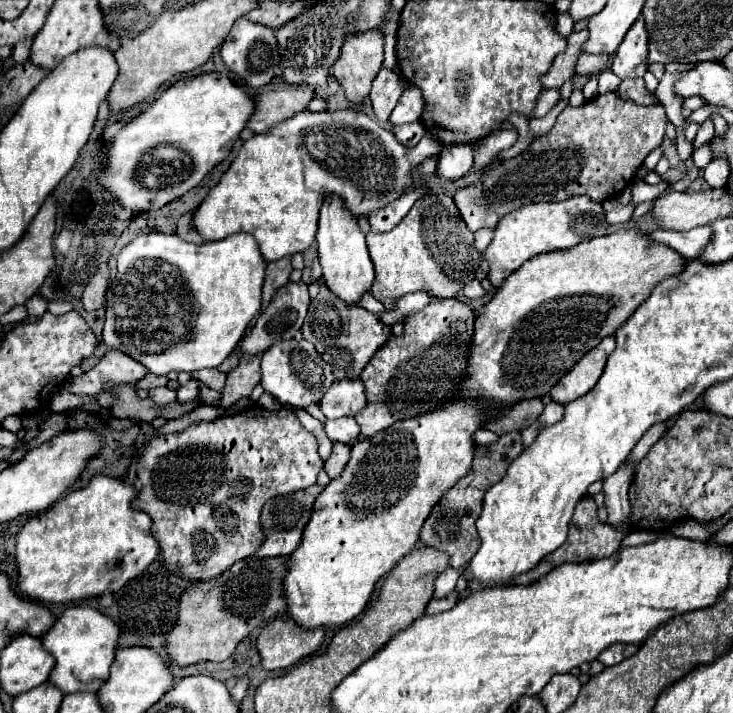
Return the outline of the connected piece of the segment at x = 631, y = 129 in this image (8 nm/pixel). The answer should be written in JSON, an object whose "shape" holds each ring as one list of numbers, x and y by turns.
{"shape":[[601,94,595,100,589,100,587,104,577,108,567,106,557,116,557,122,549,134,537,138,517,158,503,160,501,164,495,164,489,170,485,170,477,184,461,188,455,194,455,204,463,220,469,224,469,230,477,232,479,228,497,226,505,214,535,202,555,202,579,194,585,194,595,202,603,202,605,198,613,198,621,194,621,190,631,184,637,168,643,166,645,156,663,142,665,124,667,124,667,116,663,106,639,106,631,100,619,98,617,94]]}

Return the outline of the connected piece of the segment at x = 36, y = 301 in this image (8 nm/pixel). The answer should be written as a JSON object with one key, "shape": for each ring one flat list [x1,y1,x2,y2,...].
{"shape":[[35,294,27,304,27,312,29,312,29,316,41,316,45,310,47,310,47,306,49,306,49,302,43,298,43,296,39,296,39,294]]}

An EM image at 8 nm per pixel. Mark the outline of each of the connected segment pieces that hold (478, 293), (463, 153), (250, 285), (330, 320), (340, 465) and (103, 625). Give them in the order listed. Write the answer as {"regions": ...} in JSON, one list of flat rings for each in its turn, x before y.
{"regions":[[[473,280,473,282,469,282,469,284,463,288,463,294,465,294,467,298,471,298,471,300,477,300,477,298,481,298,481,296,485,294,485,290,483,290,483,286,479,284,479,280]],[[451,144,447,146,437,162,437,178,441,184,455,182,463,178,473,166,473,146]],[[151,232,151,234,137,236,117,256,117,274,107,288,107,302,105,302,107,320,105,320,105,326,103,326,103,340,109,348,117,348,117,350,129,354,137,362,145,364,149,368,149,372,153,372,157,376,169,374,171,370,195,372,195,370,203,370,203,368,217,368,235,350,235,346,239,344,239,340,245,334,245,328,261,312,261,288,263,288,263,282,265,282,265,268,267,268,267,264,265,264,265,258,259,252,259,244,249,234,233,234,233,236,227,236,223,240,203,242,201,246,185,242,185,240,177,238,175,234,167,236,167,234,161,234,161,232]],[[321,280,321,292,309,306,309,314,305,318,305,324,301,328,303,338,309,340,321,358,331,364,333,374,337,380,343,378,359,378,367,362,373,358,373,354,389,340,391,326,383,324,379,316,367,312,365,308,345,308,333,294,329,294,327,286]],[[337,442,333,446,333,452,331,452,329,460,325,462,325,470,327,470,329,478,337,478,343,472,343,468,347,466,349,458,351,458,351,446]],[[73,606,61,614,55,626,47,634,43,634,41,640,57,660,49,682,59,686,65,694,85,690,97,692,109,678,109,666,115,660,115,650,119,642,119,628,109,616,101,614,95,608]]]}

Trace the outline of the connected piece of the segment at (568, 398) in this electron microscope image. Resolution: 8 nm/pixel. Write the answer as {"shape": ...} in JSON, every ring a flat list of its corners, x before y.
{"shape":[[607,336,605,340,601,340,601,344,597,344,593,348,593,352,587,352,581,358,581,364,573,366,573,372,567,372,557,388,553,388,551,398,559,404,569,404,573,400,577,400,579,396,587,394,599,380,599,376,603,374,605,362,609,358,609,354,615,350,615,338]]}

